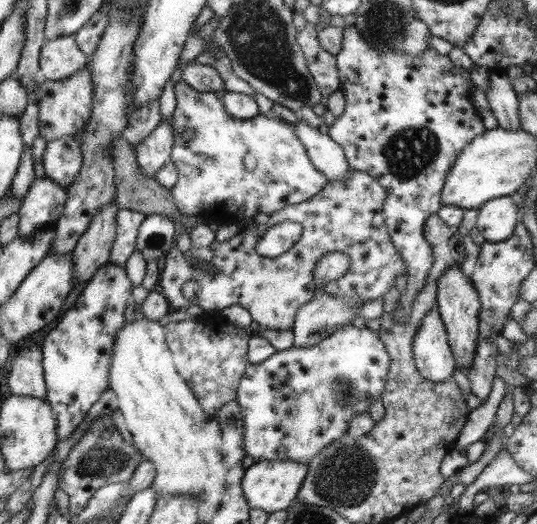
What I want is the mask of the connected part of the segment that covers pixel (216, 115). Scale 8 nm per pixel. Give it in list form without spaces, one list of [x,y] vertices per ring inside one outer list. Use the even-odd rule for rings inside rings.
[[[183,80],[174,84],[176,106],[170,118],[173,145],[170,161],[177,168],[178,178],[170,189],[177,210],[181,215],[201,217],[207,221],[217,221],[220,225],[239,224],[239,218],[253,218],[259,212],[271,217],[275,211],[285,206],[296,205],[311,199],[327,183],[326,177],[319,173],[309,161],[303,146],[294,136],[291,125],[272,114],[257,114],[247,120],[240,120],[227,113],[224,105],[213,92],[191,89]],[[183,129],[191,129],[193,138],[184,140],[180,136]]]

